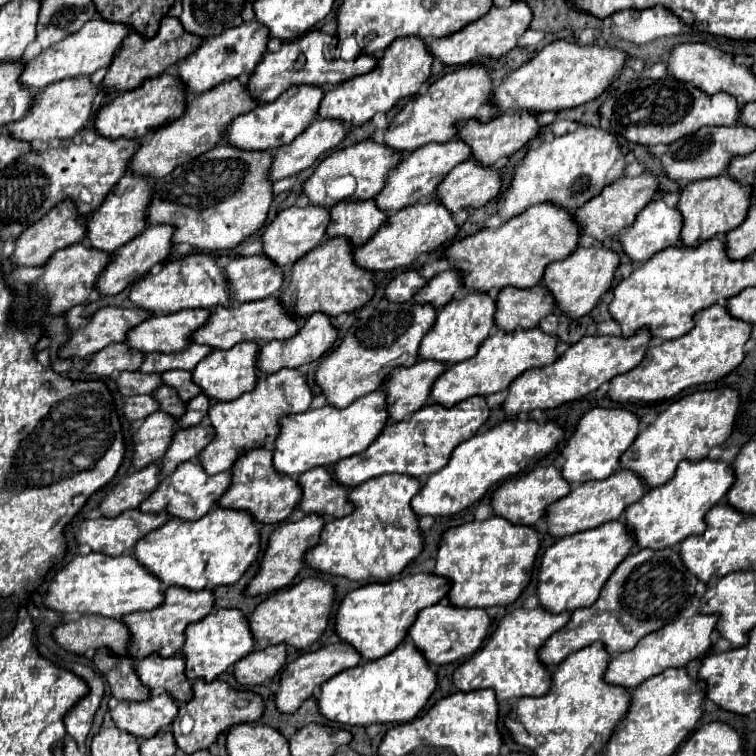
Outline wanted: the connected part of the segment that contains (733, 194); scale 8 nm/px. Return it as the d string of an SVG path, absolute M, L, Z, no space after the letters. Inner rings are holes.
M728 174L708 180L696 180L688 184L680 192L680 200L678 200L678 210L684 218L682 242L686 246L700 246L702 242L714 236L716 238L726 236L730 230L738 228L744 222L750 206L752 206L752 186L740 186Z

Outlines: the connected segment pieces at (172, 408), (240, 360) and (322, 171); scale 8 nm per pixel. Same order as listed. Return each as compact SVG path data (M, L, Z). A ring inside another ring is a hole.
M160 386L160 390L156 390L156 394L152 394L158 402L160 402L160 406L162 406L162 410L166 412L166 414L172 414L172 416L180 416L180 414L184 414L184 410L186 410L186 402L178 396L178 392L176 390L172 390L170 386Z
M240 342L228 350L214 350L204 362L198 362L194 368L194 382L204 390L206 396L214 400L234 400L244 392L252 392L258 382L260 370L256 368L256 358L260 352L258 342Z
M362 140L354 146L348 146L348 148L342 148L342 150L336 150L332 152L330 156L326 156L318 168L314 170L314 174L304 182L304 194L310 198L312 204L318 204L318 206L334 206L334 202L328 198L326 194L326 180L330 178L340 178L340 176L346 176L346 174L352 174L356 178L356 190L354 190L354 198L358 200L368 200L368 198L374 198L376 194L380 194L380 190L384 188L384 178L388 176L388 172L392 172L392 166L398 166L402 154L388 148L386 144L380 144L380 142L374 142L374 140Z

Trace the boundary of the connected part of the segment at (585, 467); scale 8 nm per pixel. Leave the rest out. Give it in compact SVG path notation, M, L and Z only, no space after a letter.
M592 408L588 410L574 434L568 438L568 442L562 448L564 464L562 464L562 474L570 484L580 484L580 482L590 482L590 480L606 480L614 472L620 470L620 456L630 448L630 444L638 436L638 418L630 410L624 408Z

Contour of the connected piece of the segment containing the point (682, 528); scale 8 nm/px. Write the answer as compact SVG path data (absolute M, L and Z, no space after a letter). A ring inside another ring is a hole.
M682 460L674 478L662 486L646 492L638 502L624 512L626 524L634 530L640 548L664 548L680 544L692 534L706 530L706 512L722 502L728 490L734 486L734 468L724 460Z

